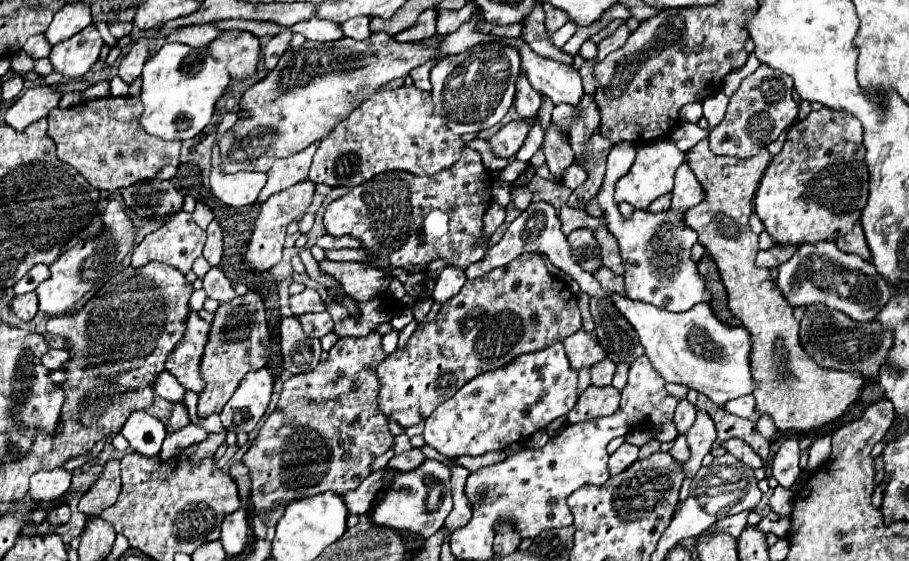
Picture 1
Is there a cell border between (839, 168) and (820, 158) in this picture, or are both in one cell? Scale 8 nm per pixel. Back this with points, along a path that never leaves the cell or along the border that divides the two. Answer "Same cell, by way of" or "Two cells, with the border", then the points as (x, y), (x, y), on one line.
Same cell, by way of (831, 161)

